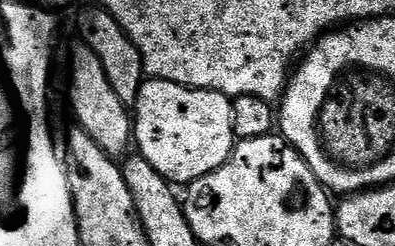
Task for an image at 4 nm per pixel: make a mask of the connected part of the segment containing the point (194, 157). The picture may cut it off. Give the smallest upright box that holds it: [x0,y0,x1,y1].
[133,77,237,184]

